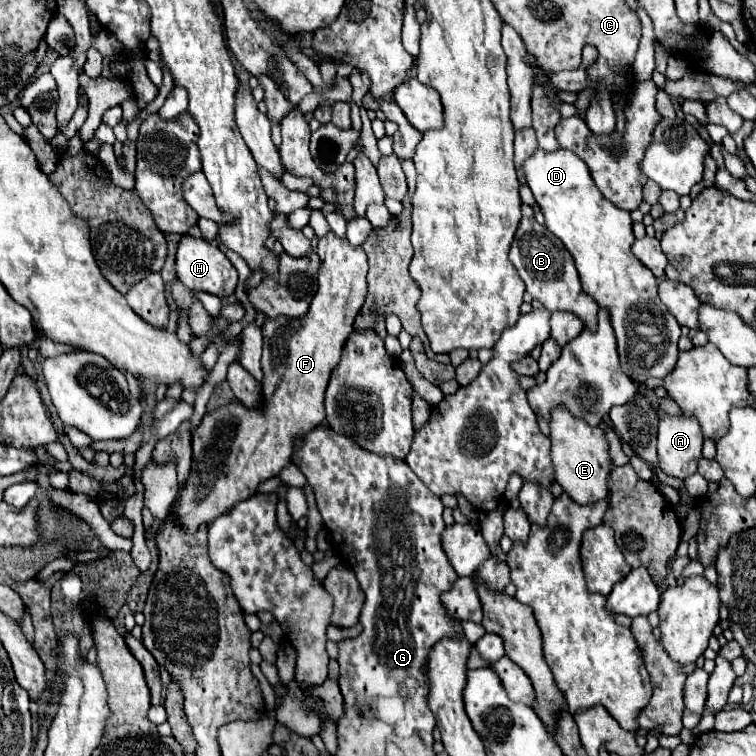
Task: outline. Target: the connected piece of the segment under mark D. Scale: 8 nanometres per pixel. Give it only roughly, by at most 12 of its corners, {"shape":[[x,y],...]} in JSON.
{"shape":[[572,151],[524,173],[584,291],[622,371],[666,377],[680,325],[630,251],[630,213]]}

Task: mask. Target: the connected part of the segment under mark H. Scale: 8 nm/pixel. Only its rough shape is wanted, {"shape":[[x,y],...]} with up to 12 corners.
{"shape":[[184,235],[176,275],[188,289],[230,297],[238,273],[216,245]]}

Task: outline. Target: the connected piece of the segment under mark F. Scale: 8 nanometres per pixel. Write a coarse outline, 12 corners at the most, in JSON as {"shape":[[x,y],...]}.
{"shape":[[332,231],[298,321],[262,327],[262,405],[192,431],[170,509],[194,535],[286,465],[366,299],[368,261]]}

